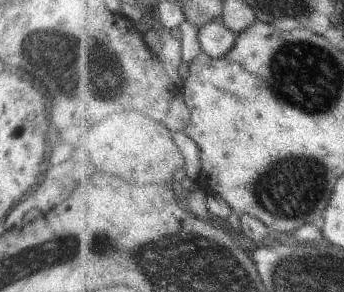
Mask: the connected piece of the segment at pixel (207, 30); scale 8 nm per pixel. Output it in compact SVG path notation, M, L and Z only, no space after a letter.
M217 19L200 29L199 40L207 54L221 58L235 48L239 37L238 32L228 27L222 19Z

